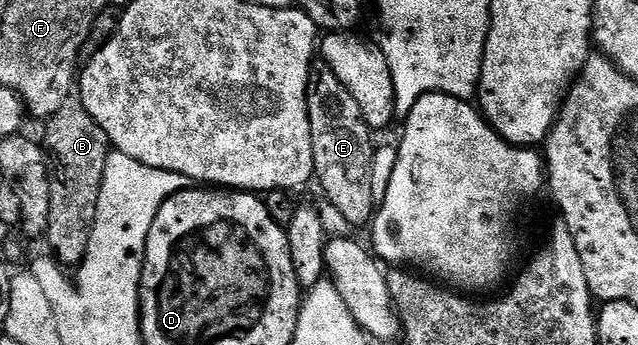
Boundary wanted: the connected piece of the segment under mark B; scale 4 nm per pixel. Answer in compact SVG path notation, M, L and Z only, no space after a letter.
M78 99L67 101L65 107L51 116L46 125L47 134L41 137L41 141L53 162L53 178L50 185L49 227L45 237L49 239L52 254L61 265L77 267L88 253L96 225L97 203L103 186L100 175L105 171L107 156L113 152L111 140Z

